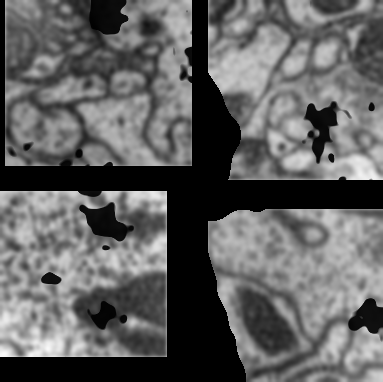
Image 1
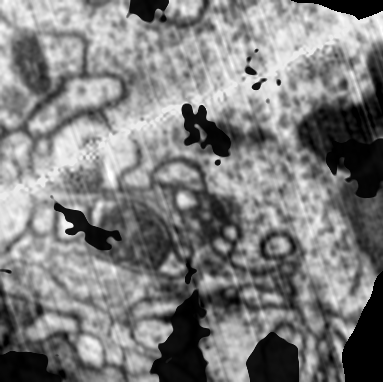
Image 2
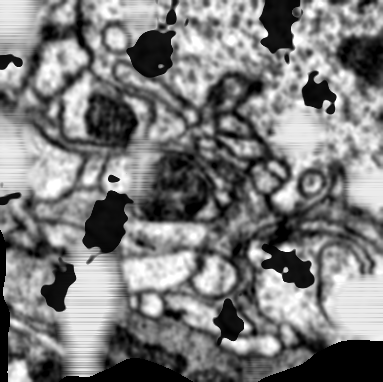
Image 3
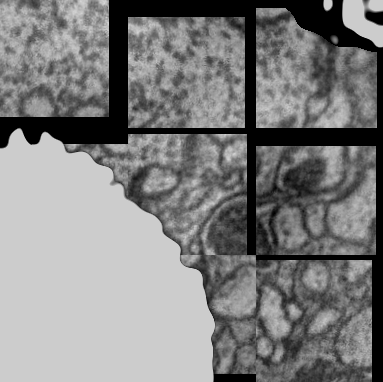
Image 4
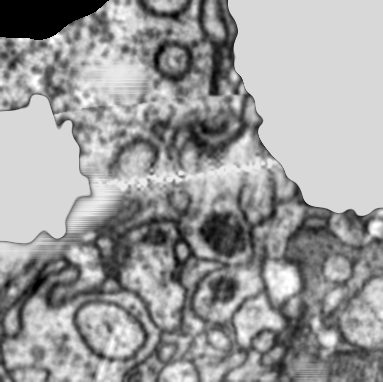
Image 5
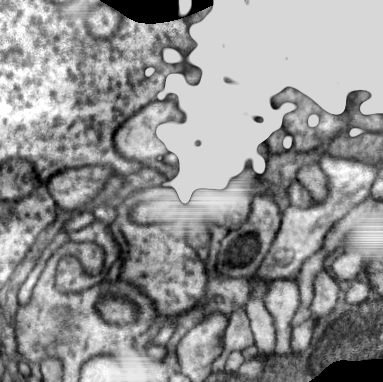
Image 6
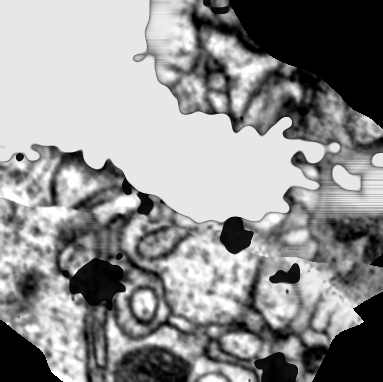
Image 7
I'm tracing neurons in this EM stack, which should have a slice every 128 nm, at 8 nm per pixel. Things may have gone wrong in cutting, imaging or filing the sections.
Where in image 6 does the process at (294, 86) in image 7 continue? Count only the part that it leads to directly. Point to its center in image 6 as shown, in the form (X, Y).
(349, 185)

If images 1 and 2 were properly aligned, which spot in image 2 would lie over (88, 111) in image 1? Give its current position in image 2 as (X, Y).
(212, 321)

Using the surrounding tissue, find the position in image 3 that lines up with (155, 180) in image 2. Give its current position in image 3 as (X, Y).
(185, 132)

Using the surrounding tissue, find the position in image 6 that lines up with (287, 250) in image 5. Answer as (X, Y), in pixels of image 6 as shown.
(296, 214)

